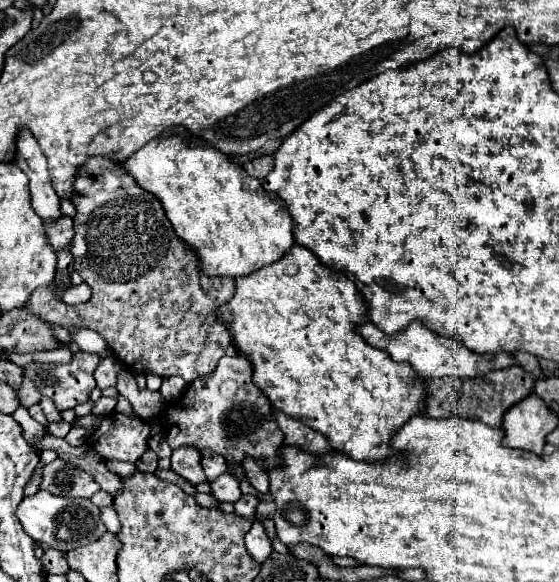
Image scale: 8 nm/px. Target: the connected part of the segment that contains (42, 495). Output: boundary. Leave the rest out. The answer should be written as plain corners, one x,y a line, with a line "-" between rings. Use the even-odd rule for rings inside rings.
38,491
30,497
24,497
22,503
16,507
16,517
34,541
40,541
46,547
58,549
62,553
68,553
76,547
84,547
106,533
106,527
100,521
100,509
92,505
90,499
70,499
52,495
48,491

